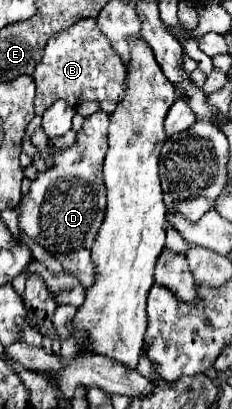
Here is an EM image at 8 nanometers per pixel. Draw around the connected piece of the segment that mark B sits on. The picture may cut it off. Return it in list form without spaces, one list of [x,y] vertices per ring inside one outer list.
[[[80,19],[70,29],[54,35],[46,43],[44,57],[32,77],[36,83],[36,115],[42,115],[56,99],[66,99],[72,107],[78,107],[84,101],[110,99],[118,103],[126,95],[126,67],[112,51],[102,31],[98,31],[96,19]]]

